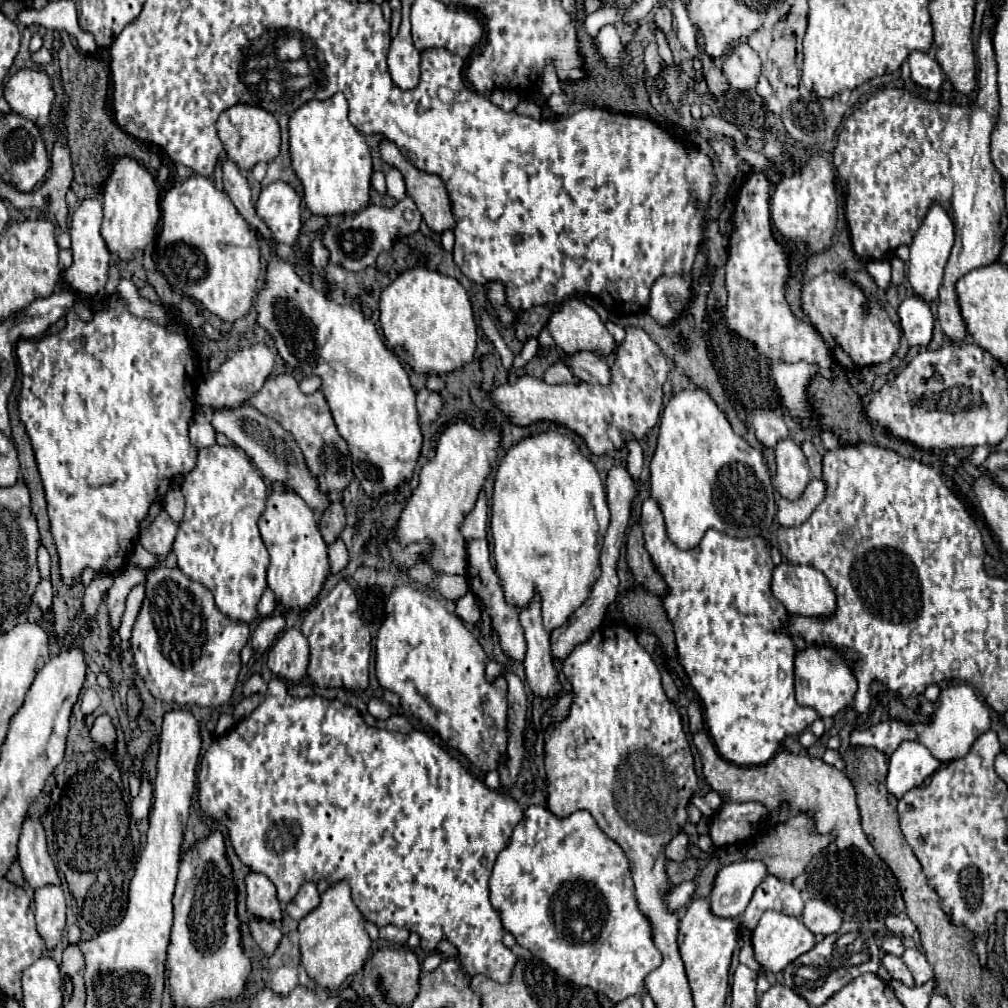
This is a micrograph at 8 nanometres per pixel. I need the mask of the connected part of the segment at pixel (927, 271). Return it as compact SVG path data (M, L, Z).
M934 205L928 211L918 233L914 235L914 241L910 245L910 261L908 261L908 281L914 289L914 293L918 297L922 297L926 303L930 303L938 297L938 289L942 283L944 267L946 267L948 257L950 257L952 245L954 245L954 225L952 225L950 217L946 215L946 211L938 205Z

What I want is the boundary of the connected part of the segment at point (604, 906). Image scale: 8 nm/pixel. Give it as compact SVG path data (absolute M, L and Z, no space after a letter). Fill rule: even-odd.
M532 805L524 811L520 823L516 825L512 839L510 839L510 847L506 847L506 851L502 851L502 855L498 855L498 863L494 865L492 877L490 877L490 901L494 903L494 907L500 911L502 915L502 923L504 929L510 931L516 937L516 943L526 947L528 951L532 951L538 959L542 959L544 963L548 963L560 977L570 979L576 985L582 987L590 987L594 991L602 991L610 1001L620 1003L622 999L636 995L642 997L644 995L644 979L650 971L654 971L660 963L662 963L662 955L658 955L658 949L652 943L652 927L650 921L638 911L636 899L634 899L634 887L632 887L632 877L630 877L630 865L626 861L626 853L622 851L622 847L612 841L594 821L594 817L588 811L576 811L564 819L556 817L548 807L542 805ZM590 931L592 937L584 937L584 933Z

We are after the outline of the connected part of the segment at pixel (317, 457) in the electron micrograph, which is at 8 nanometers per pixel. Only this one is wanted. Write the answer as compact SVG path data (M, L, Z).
M278 375L268 377L266 383L258 393L254 393L248 401L254 409L258 409L262 415L278 421L298 443L302 449L302 455L306 459L306 465L314 477L318 477L318 489L320 493L338 495L342 489L348 487L352 479L352 459L346 441L338 435L334 427L334 419L330 415L330 407L322 395L322 391L316 391L312 395L306 395L300 391L298 381L292 375Z

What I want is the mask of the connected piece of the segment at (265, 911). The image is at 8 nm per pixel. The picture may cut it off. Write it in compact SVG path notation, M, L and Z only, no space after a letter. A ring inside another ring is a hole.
M260 873L246 877L246 903L248 909L264 921L282 921L282 907L276 897L274 883Z

